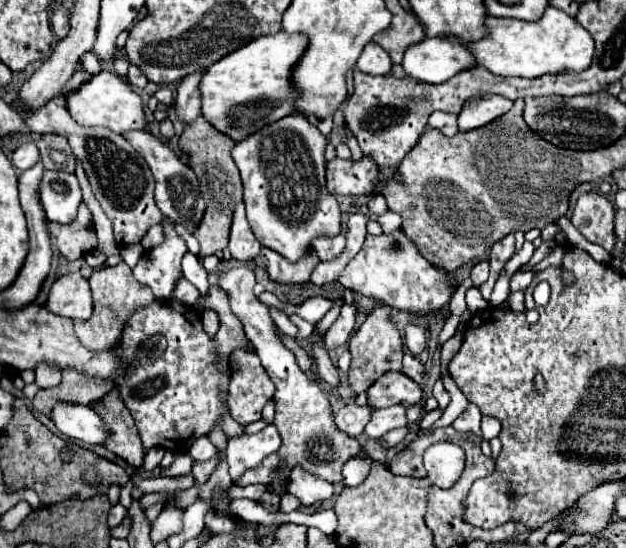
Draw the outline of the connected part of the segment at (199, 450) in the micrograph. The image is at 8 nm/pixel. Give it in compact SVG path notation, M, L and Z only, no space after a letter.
M200 437L200 439L196 439L192 443L188 453L192 455L194 461L208 461L208 459L212 459L218 453L218 449L212 445L212 441L208 437Z

